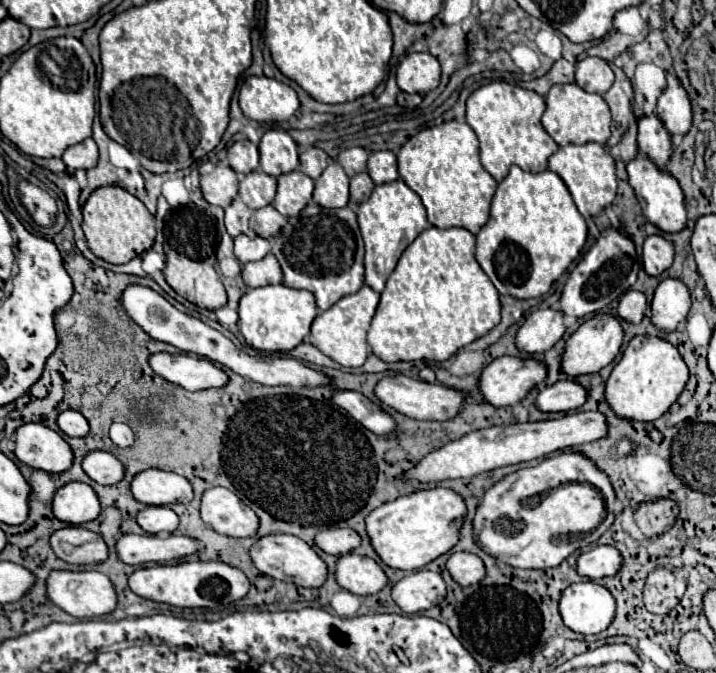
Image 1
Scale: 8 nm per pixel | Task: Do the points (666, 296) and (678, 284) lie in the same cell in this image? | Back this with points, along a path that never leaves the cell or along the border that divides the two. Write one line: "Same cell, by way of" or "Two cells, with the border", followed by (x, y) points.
Same cell, by way of (671, 289)

